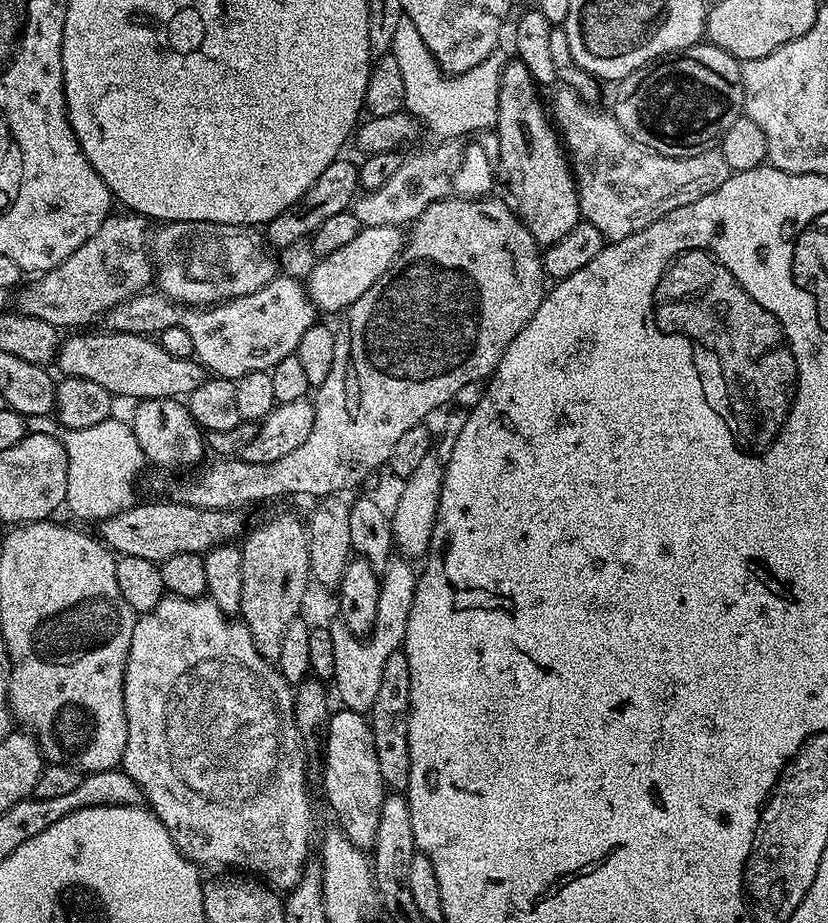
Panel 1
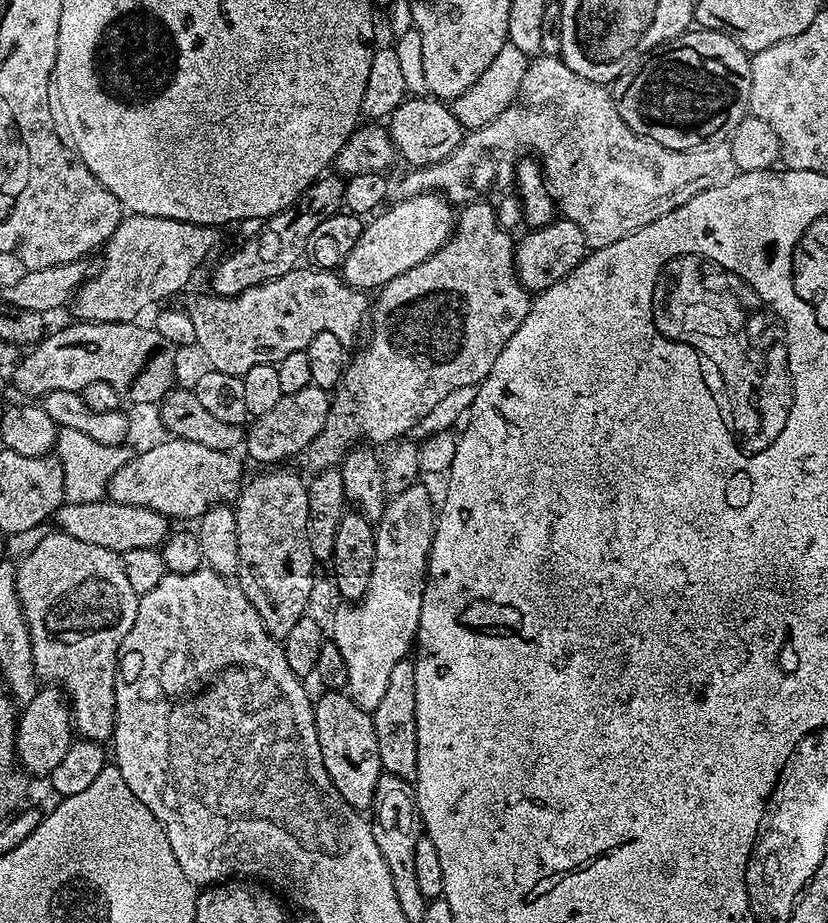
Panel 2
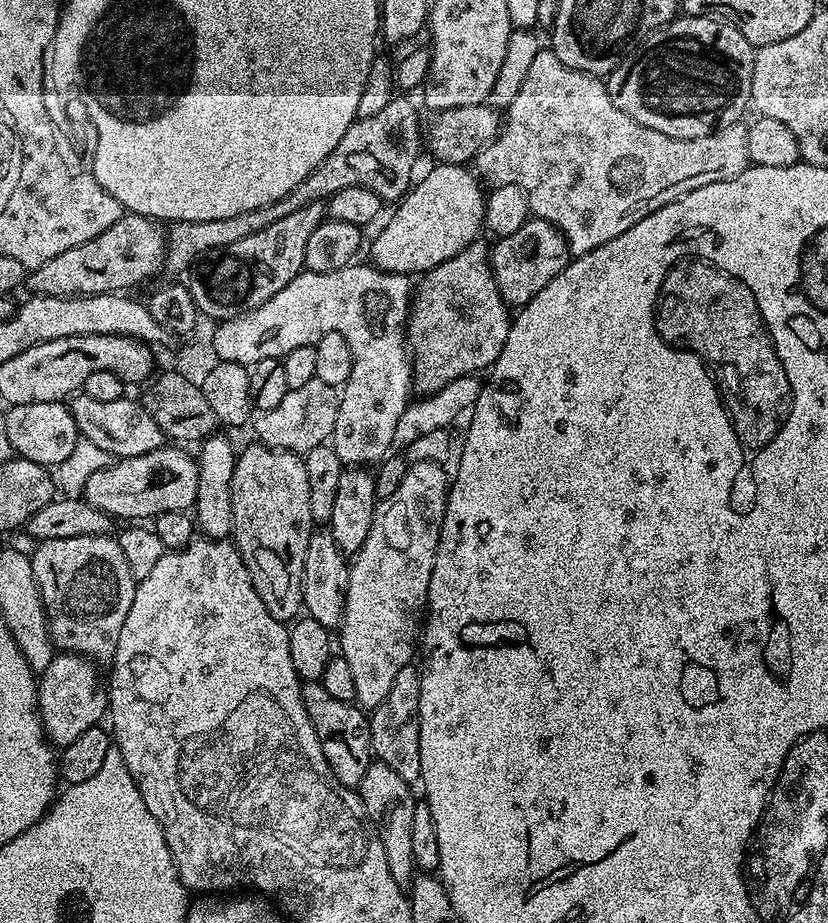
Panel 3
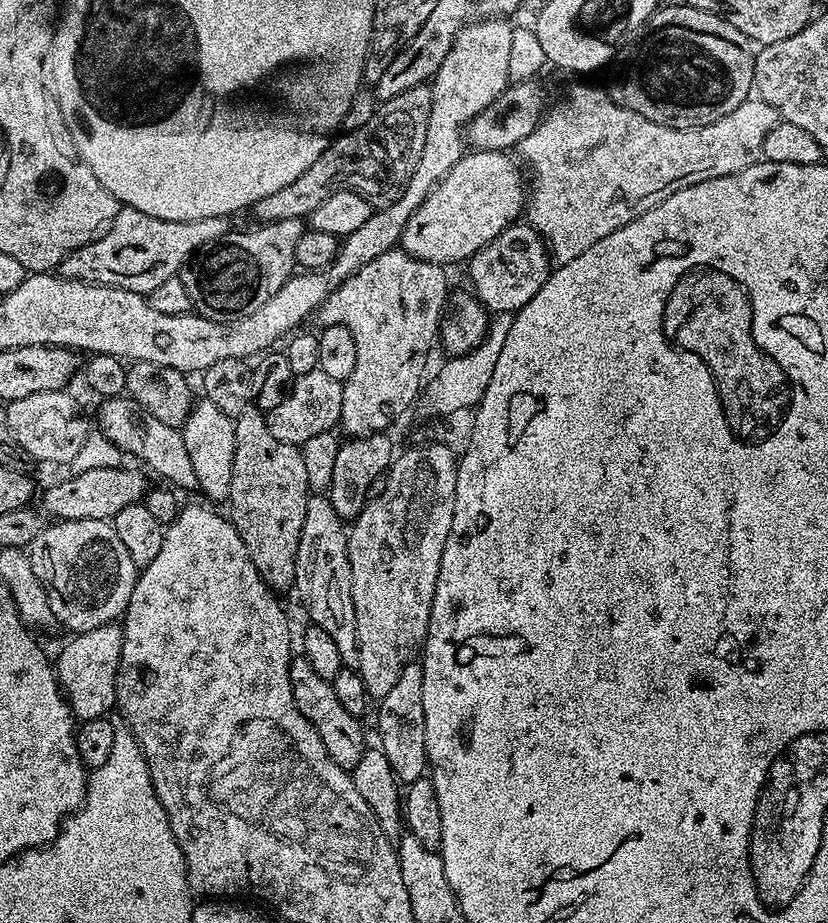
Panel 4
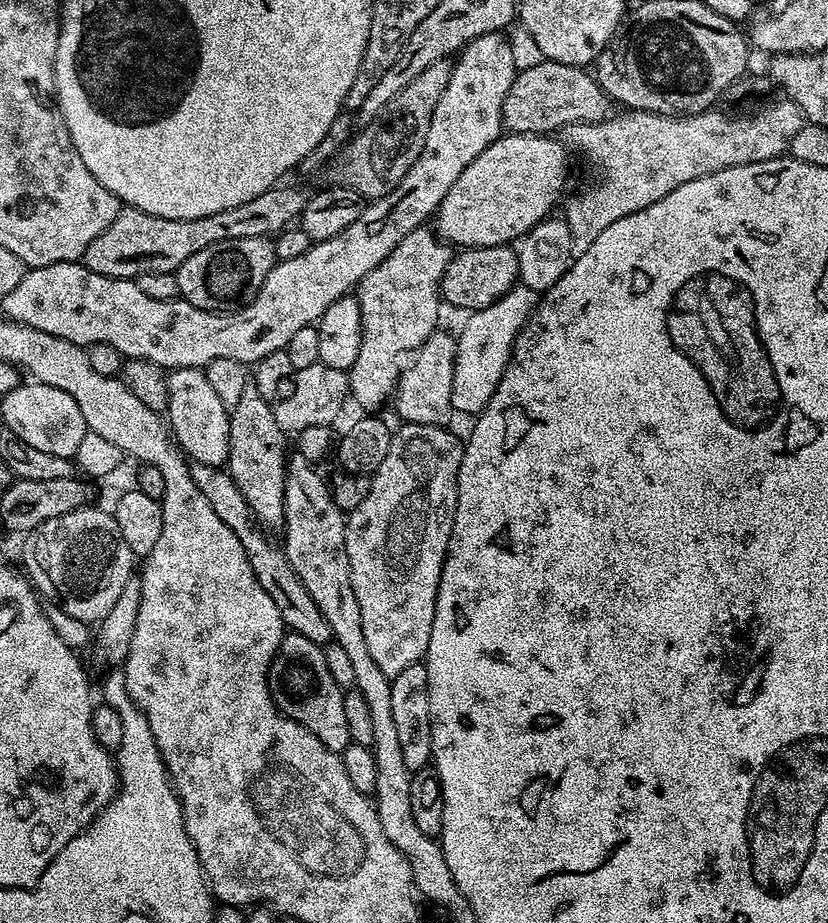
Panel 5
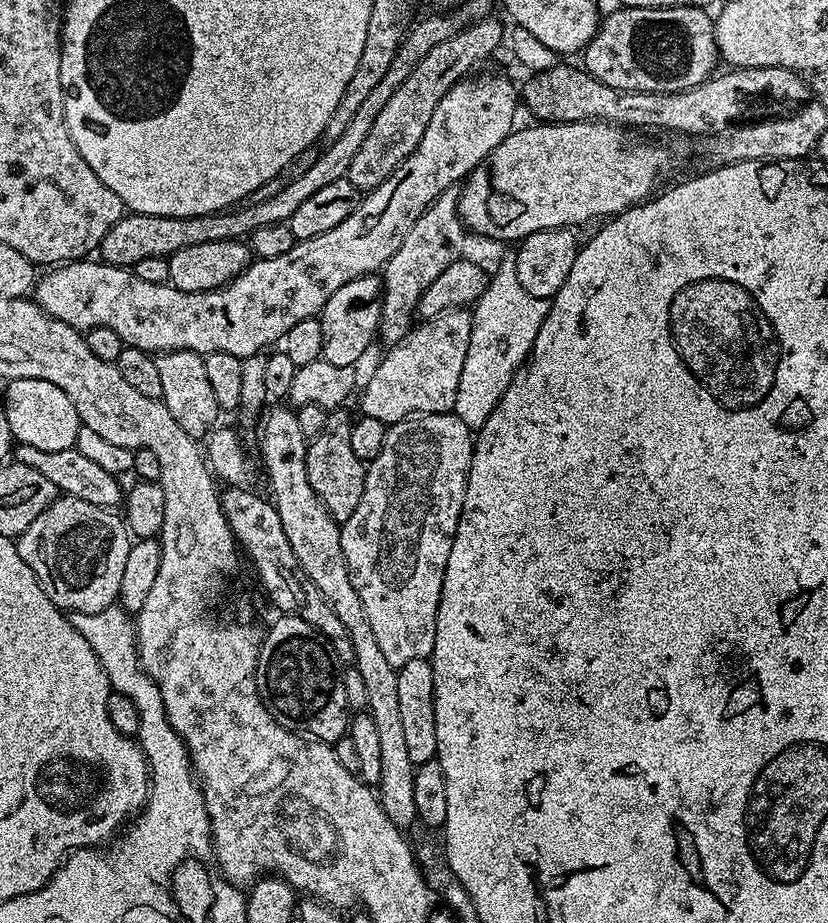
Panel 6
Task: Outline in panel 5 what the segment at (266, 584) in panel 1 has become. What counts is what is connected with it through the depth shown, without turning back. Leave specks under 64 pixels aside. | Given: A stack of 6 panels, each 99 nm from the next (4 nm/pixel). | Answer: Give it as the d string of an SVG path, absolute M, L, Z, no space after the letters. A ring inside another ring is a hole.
M248 383L238 406L228 413L230 422L230 450L226 471L234 478L238 490L246 498L252 515L265 529L279 529L284 523L284 479L288 469L289 449L284 449L286 434L274 418L272 404L253 384Z

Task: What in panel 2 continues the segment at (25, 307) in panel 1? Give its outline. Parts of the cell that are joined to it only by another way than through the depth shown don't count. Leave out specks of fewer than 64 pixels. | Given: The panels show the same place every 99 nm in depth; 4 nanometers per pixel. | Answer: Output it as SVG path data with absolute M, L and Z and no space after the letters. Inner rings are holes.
M128 214L102 245L104 261L100 269L85 279L70 299L77 321L86 324L114 322L127 324L151 304L163 305L192 280L196 267L211 254L220 236L210 224L191 224L174 218Z

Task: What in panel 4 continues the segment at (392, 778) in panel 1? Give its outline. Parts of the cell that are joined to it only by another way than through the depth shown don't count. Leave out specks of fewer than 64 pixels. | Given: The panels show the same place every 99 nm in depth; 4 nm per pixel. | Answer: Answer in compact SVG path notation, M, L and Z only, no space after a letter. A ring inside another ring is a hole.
M423 663L407 664L398 674L398 682L394 682L390 694L378 702L377 708L380 709L376 712L376 728L380 731L378 746L386 754L386 762L390 762L390 770L396 775L397 781L404 786L412 784L428 772L426 718L422 710L423 673Z

